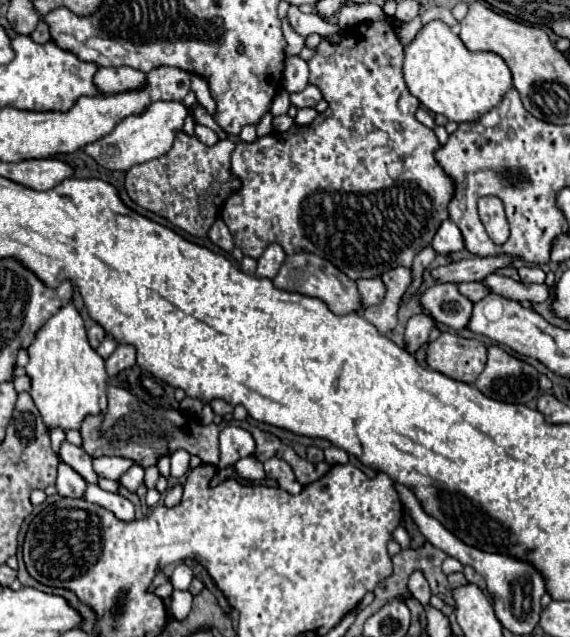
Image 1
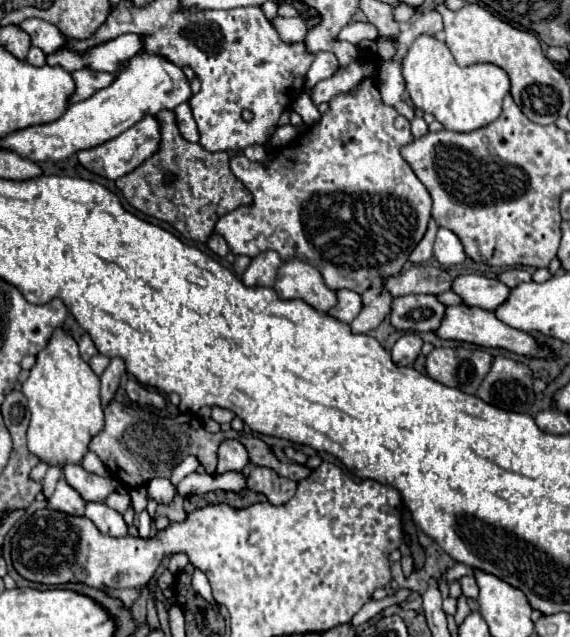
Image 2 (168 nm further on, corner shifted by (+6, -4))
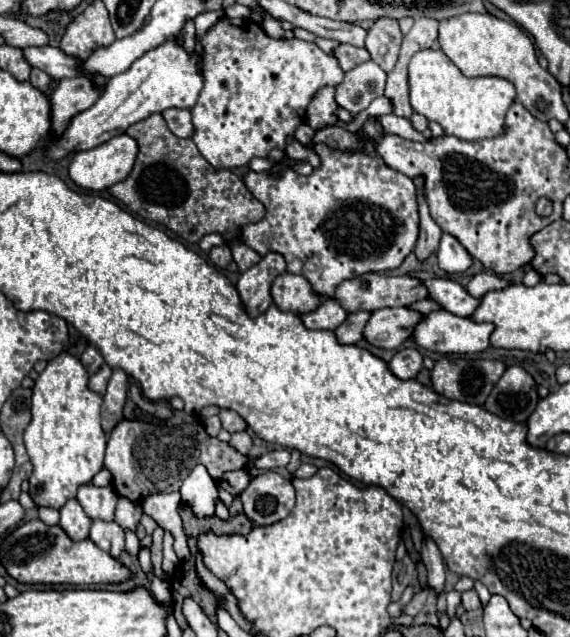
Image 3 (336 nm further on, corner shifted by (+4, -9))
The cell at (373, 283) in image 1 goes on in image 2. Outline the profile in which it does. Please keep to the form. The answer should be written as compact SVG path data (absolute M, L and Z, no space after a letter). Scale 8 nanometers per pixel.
M338 290L338 292L336 292L336 298L338 298L338 302L336 302L334 308L330 308L328 316L336 318L336 320L340 320L340 322L350 324L350 322L358 316L358 312L360 312L360 308L362 308L360 294L352 292L352 290Z

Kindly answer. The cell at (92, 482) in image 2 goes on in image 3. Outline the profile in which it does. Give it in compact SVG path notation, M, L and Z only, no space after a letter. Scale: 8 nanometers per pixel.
M86 483L86 485L78 487L78 501L80 501L80 505L84 507L84 511L90 519L110 521L114 517L118 493L112 485L96 487L92 483Z

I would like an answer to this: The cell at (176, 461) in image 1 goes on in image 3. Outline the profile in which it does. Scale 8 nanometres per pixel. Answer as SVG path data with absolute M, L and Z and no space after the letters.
M196 465L180 487L182 501L188 503L196 517L214 515L214 501L218 499L216 481L208 475L204 465Z

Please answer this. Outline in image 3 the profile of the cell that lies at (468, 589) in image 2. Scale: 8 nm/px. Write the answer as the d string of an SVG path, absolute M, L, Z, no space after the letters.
M474 589L462 593L462 605L466 607L466 611L472 611L472 609L480 609L482 607L482 603L478 599L478 593Z

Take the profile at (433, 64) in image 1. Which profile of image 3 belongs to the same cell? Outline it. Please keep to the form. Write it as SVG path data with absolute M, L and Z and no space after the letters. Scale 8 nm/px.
M422 49L408 65L410 105L428 121L436 121L444 133L464 141L496 137L504 131L504 115L510 109L516 93L514 85L502 77L466 77L446 57L442 49Z

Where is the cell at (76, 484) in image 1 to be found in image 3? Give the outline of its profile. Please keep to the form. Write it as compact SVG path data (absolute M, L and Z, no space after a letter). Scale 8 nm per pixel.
M68 499L64 507L60 507L60 525L70 533L72 539L86 539L90 529L90 517L84 513L82 505L76 499Z

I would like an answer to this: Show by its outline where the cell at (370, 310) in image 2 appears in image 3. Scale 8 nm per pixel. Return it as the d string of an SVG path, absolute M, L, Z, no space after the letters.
M358 311L358 313L350 313L348 319L334 331L340 343L358 343L364 337L364 327L370 319L372 311Z

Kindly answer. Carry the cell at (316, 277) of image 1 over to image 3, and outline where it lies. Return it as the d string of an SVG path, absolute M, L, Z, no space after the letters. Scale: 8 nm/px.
M282 273L272 283L272 299L282 311L296 311L296 313L312 313L320 307L322 299L306 281L304 275Z

